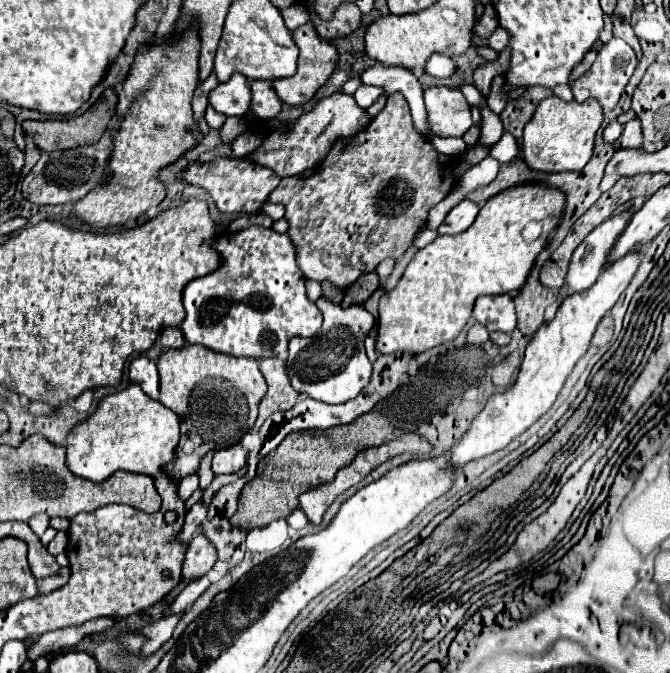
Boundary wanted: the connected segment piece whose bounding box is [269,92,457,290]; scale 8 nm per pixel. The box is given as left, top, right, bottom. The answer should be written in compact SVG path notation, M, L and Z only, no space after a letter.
M397 92L389 96L387 106L363 132L351 138L339 138L311 176L281 178L279 186L269 194L269 202L285 206L289 238L297 248L297 264L305 278L317 282L329 280L339 290L347 290L359 276L375 272L381 260L399 260L411 246L415 234L425 226L429 210L457 184L451 166L445 166L447 162L449 158L441 156L413 128L407 100Z

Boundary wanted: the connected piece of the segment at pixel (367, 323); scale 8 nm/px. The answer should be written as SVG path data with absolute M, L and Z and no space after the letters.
M317 300L323 314L323 326L311 338L291 338L287 374L297 392L325 404L343 404L355 398L371 380L371 362L365 354L363 340L375 326L375 318L363 306L341 308L339 304Z

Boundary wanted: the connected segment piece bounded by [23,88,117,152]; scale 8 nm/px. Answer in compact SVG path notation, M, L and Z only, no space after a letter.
M107 88L101 94L101 98L91 106L91 110L87 110L83 116L69 118L69 120L45 120L45 122L25 120L23 130L27 136L31 136L31 140L37 144L37 148L43 152L69 150L69 148L77 148L77 146L91 146L91 144L97 144L99 138L109 128L109 122L115 116L115 106L117 106L117 94L113 92L113 88Z

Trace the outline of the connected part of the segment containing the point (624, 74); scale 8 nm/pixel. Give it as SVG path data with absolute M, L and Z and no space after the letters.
M611 38L599 50L593 66L581 78L577 78L571 84L571 92L573 92L577 102L585 102L587 98L595 98L605 112L613 110L617 106L617 102L619 102L621 94L623 94L623 88L627 86L627 80L631 78L635 66L637 66L637 56L635 56L633 48L625 40L621 40L621 38Z

